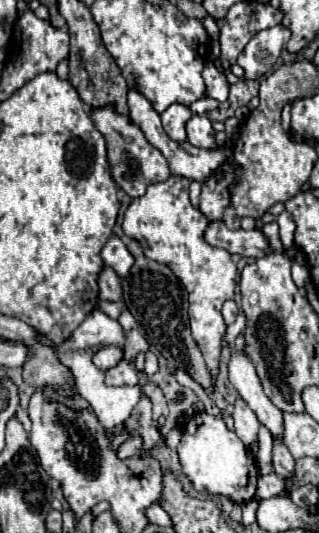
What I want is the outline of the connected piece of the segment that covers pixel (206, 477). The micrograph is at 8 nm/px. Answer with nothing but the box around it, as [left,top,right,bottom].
[178,412,258,502]

